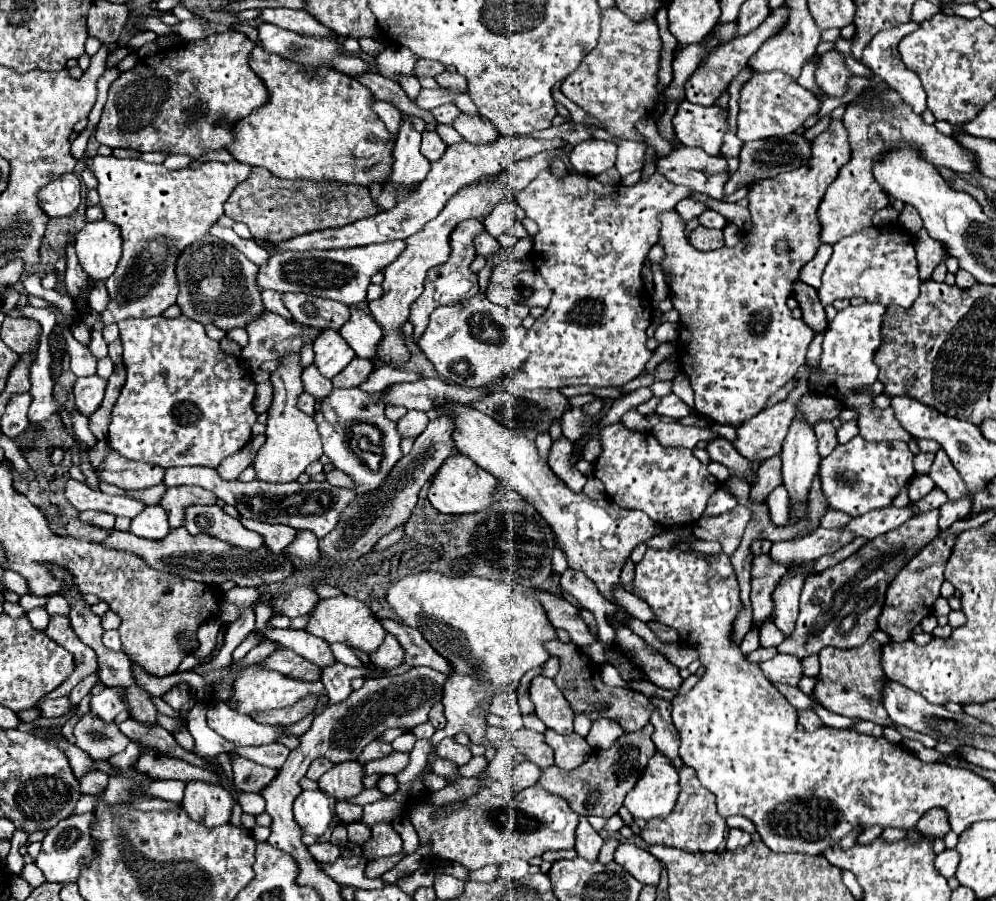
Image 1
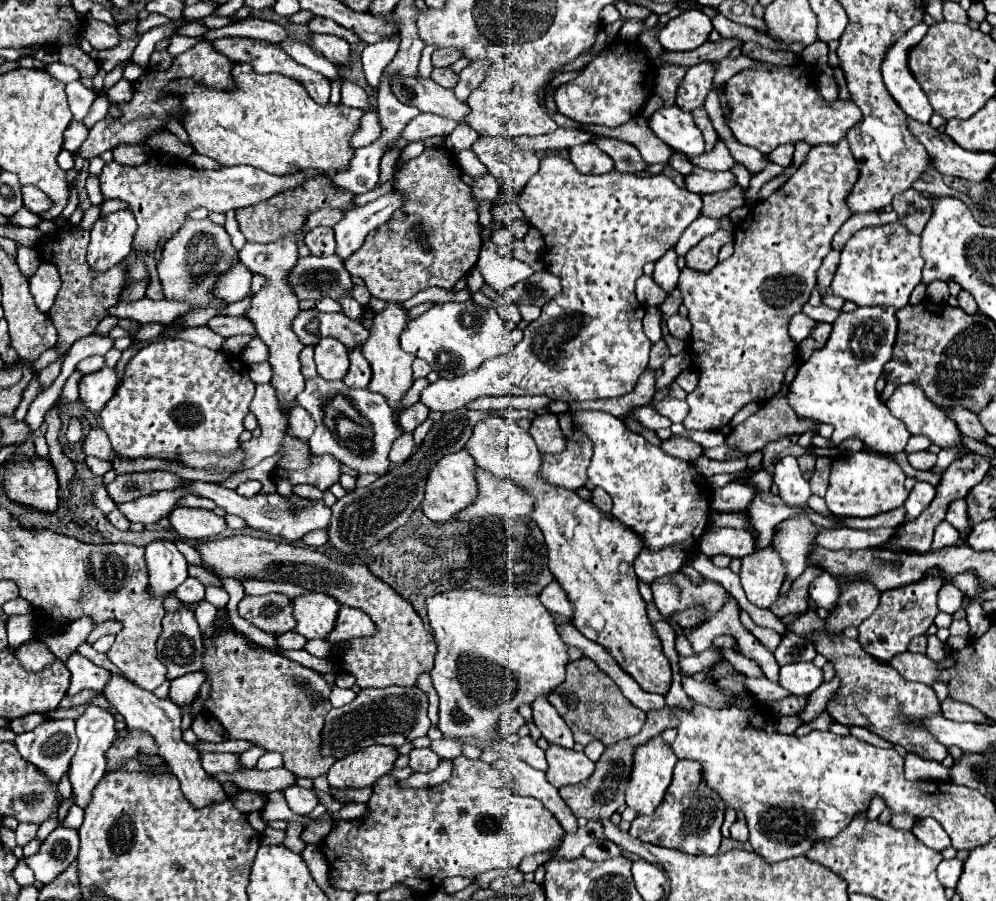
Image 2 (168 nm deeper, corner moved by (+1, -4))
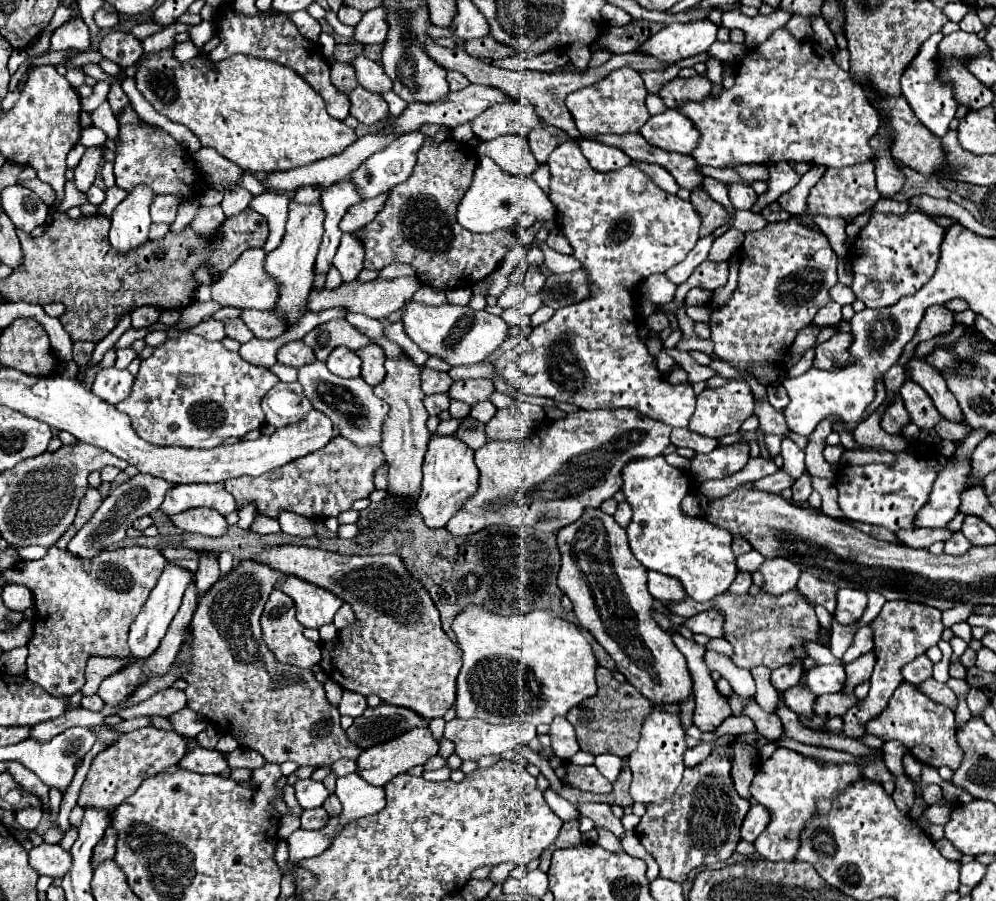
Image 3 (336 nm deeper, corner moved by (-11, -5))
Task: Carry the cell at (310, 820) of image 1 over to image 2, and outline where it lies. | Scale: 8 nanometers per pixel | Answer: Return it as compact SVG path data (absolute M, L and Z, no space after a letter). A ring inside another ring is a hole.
M290 785L284 789L286 801L290 801L292 811L312 811L318 805L318 799L312 791L302 789L300 785Z

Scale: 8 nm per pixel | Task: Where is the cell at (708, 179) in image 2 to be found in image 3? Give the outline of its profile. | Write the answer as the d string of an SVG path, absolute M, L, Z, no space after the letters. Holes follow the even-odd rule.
M732 182L732 184L726 184L728 186L728 198L730 202L738 208L738 210L750 210L756 202L756 192L746 186L746 184L738 184L738 182Z

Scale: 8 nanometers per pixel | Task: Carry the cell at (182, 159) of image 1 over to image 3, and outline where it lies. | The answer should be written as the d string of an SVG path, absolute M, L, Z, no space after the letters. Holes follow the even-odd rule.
M244 172L239 185L248 190L253 196L258 196L266 191L264 186L251 174Z

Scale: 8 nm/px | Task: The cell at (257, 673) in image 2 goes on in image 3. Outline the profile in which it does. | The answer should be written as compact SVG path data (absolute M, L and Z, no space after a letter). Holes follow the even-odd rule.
M242 560L232 574L224 580L218 580L198 602L196 614L192 616L192 672L184 676L188 682L186 696L188 708L214 722L222 734L232 734L240 746L260 752L268 762L280 764L286 760L296 762L298 766L330 766L336 760L360 756L360 748L348 742L342 726L338 708L326 698L322 682L316 680L312 670L300 670L296 666L284 666L276 662L276 656L268 646L264 646L260 632L260 614L268 600L268 594L274 590L280 574L264 564L254 560Z

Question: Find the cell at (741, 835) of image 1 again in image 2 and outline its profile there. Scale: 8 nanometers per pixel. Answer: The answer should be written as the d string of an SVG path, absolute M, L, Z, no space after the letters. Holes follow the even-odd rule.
M738 819L738 821L730 827L730 835L732 835L732 839L736 839L736 841L748 841L746 821L744 821L744 819Z

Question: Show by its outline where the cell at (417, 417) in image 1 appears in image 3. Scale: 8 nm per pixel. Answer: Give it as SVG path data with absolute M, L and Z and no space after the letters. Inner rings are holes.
M432 394L424 398L424 406L430 416L438 416L442 410L448 410L448 402L450 402L448 394Z

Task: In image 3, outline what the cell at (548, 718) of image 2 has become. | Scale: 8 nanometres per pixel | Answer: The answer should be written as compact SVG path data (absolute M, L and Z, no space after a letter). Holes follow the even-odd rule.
M554 718L554 722L550 724L550 738L554 754L564 762L580 750L580 744L576 742L576 732L566 718Z

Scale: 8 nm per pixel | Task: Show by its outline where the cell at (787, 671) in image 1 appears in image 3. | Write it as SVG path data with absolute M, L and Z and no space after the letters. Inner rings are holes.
M828 664L828 666L814 666L812 670L804 672L804 686L812 690L816 696L840 692L844 686L846 674L842 664Z

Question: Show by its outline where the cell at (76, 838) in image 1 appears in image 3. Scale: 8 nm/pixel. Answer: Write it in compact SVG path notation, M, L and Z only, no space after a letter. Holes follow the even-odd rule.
M40 844L30 850L30 866L52 880L62 878L72 866L72 852L64 850L60 844Z

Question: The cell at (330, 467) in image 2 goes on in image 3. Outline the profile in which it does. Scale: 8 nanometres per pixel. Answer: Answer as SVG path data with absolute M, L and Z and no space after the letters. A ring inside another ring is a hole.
M332 438L328 446L304 458L292 460L272 472L256 478L232 478L226 482L226 490L236 498L236 508L242 508L250 500L258 504L258 514L276 518L280 510L294 510L302 516L328 518L338 516L342 510L350 510L352 502L366 498L374 490L372 474L384 462L380 448L356 448L346 438Z

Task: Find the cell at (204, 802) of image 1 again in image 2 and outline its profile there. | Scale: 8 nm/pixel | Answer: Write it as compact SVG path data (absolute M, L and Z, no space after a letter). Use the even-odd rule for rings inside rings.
M112 675L112 681L106 685L104 695L108 697L108 701L112 701L116 705L118 713L124 715L128 729L140 729L140 731L152 733L152 737L156 737L156 743L160 745L160 757L172 767L172 773L180 779L184 795L188 797L188 801L194 807L200 809L204 805L210 805L212 801L226 799L222 785L218 781L214 781L208 773L204 773L204 769L200 769L198 749L194 745L188 745L182 741L182 731L180 731L182 709L174 701L170 701L170 697L160 699L154 693L140 689L138 685L132 685L130 681L126 681L124 677L118 677L118 675Z

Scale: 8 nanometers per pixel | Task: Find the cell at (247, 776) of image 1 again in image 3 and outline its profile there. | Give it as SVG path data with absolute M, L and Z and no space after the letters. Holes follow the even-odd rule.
M198 746L180 760L180 768L200 774L224 774L228 770L228 760L218 750L208 750Z

